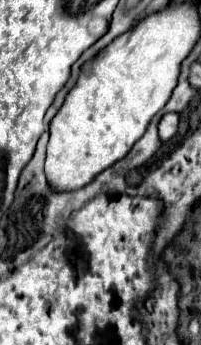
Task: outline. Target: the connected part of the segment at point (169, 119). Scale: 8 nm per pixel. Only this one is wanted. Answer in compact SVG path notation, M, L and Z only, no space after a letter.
M165 113L163 119L159 121L159 139L169 141L177 133L177 123L179 123L177 113Z

